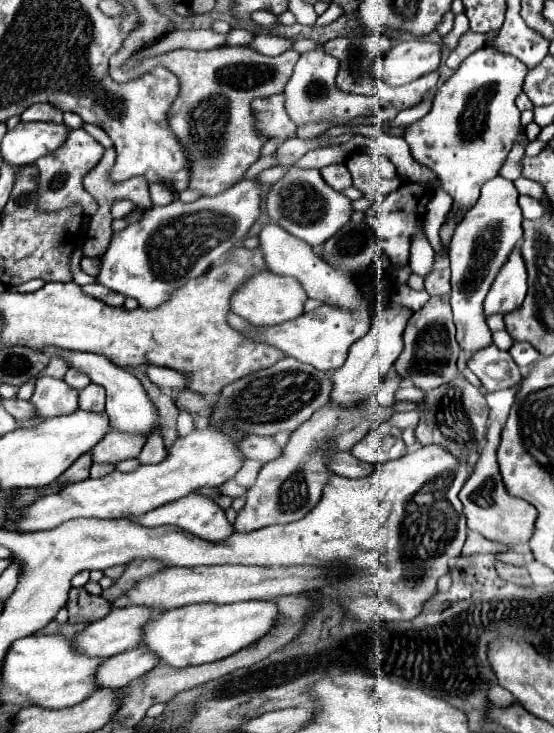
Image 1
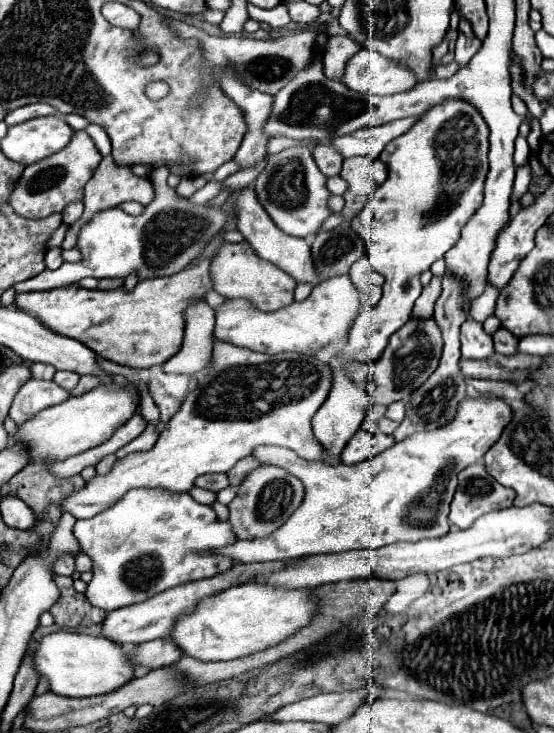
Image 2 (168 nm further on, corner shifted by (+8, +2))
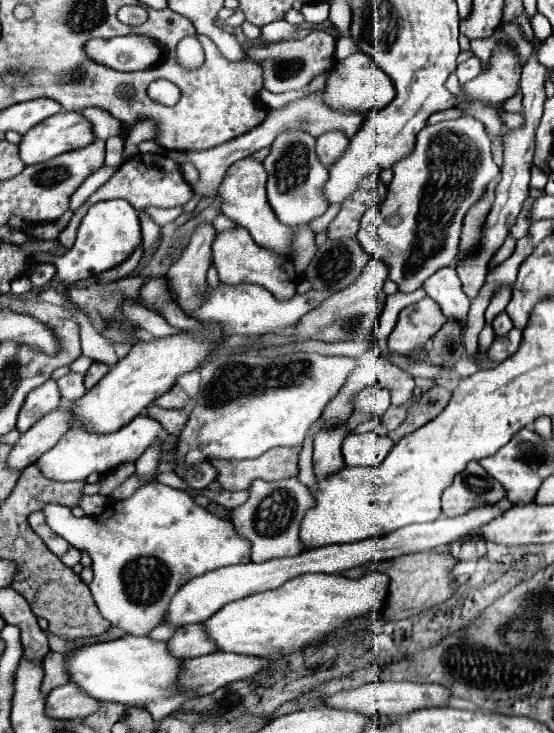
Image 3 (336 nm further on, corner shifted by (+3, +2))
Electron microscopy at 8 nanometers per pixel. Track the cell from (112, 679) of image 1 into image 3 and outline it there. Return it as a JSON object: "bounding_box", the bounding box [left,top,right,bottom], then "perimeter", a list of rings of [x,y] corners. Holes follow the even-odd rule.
{"bounding_box":[167,625,217,659],"perimeter":[[[189,625],[177,629],[173,637],[167,641],[167,649],[177,659],[191,659],[217,651],[217,647],[213,647],[213,643],[205,639],[205,631],[201,625]]]}

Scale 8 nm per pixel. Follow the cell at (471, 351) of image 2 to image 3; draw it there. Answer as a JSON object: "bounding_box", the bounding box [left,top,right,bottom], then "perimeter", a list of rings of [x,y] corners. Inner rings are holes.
{"bounding_box":[425,267,469,329],"perimeter":[[[443,267],[435,275],[431,275],[425,281],[427,297],[437,301],[443,309],[443,315],[449,321],[461,323],[463,329],[467,329],[467,315],[469,315],[469,297],[461,289],[461,281],[457,277],[455,267]]]}

